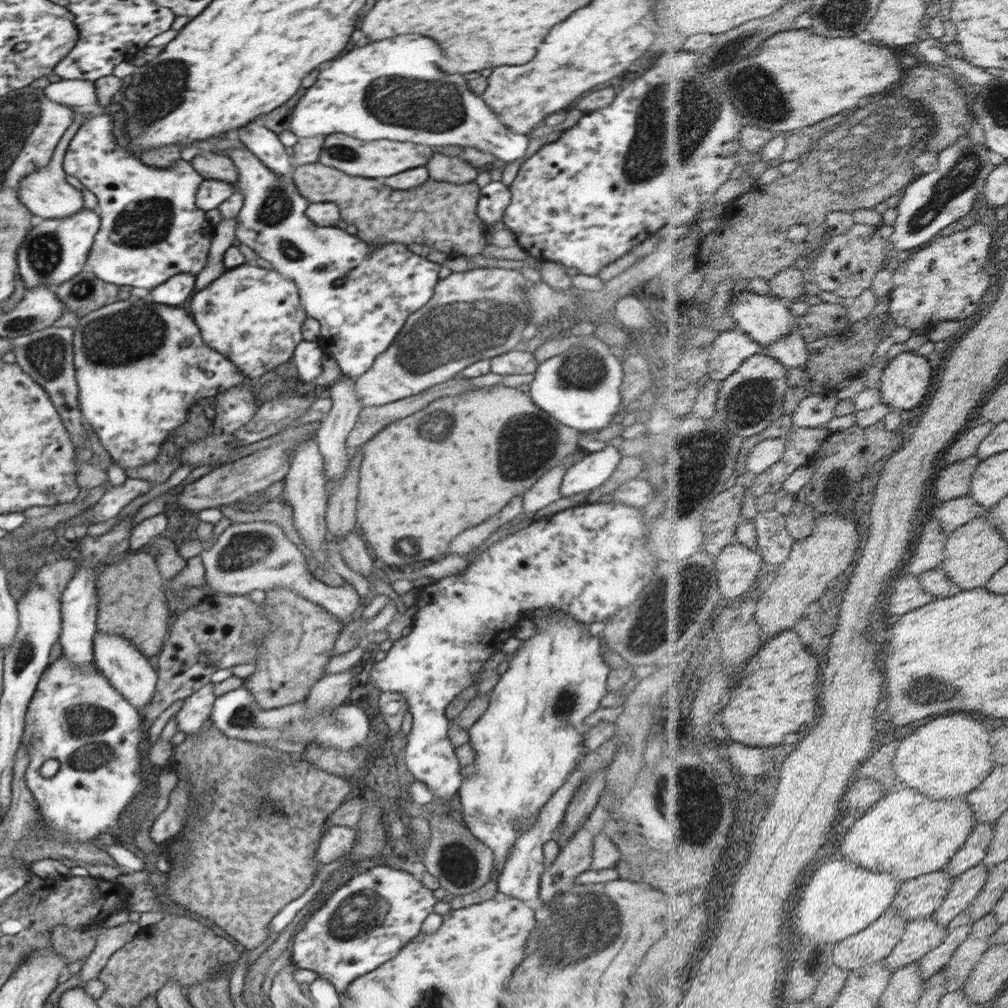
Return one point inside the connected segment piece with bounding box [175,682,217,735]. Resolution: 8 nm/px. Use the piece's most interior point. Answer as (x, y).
(196, 710)

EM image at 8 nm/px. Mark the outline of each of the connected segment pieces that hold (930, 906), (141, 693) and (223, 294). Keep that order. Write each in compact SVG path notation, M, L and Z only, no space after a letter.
M945 869L918 876L903 884L892 906L910 921L935 916L952 891L956 879Z
M97 630L93 638L93 655L95 665L130 704L141 710L152 700L157 685L157 672L150 665L149 658L130 639Z
M246 263L216 278L212 284L208 284L206 290L196 292L190 302L190 308L192 318L202 330L204 342L210 348L222 352L247 378L254 381L292 360L298 344L303 342L301 328L308 317L302 306L297 284L293 280L286 279L272 268L266 269Z

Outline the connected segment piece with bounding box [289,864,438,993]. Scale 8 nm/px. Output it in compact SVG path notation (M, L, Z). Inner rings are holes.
M377 865L360 875L353 876L349 882L338 888L324 905L307 917L303 927L295 934L290 948L291 964L297 969L315 972L322 980L334 986L336 992L348 990L351 982L395 958L402 947L420 934L420 926L438 900L434 892L414 876L401 869L388 865Z

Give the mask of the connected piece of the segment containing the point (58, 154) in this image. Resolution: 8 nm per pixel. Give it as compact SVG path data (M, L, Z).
M75 109L74 113L74 120L66 129L63 138L54 149L51 161L44 168L39 168L37 171L31 172L28 176L25 176L19 184L17 190L18 198L31 214L34 214L38 219L68 218L84 208L81 191L77 190L66 181L67 174L63 169L63 158L66 149L68 149L69 143L73 140L76 132L86 120L86 116L78 112L78 110Z

